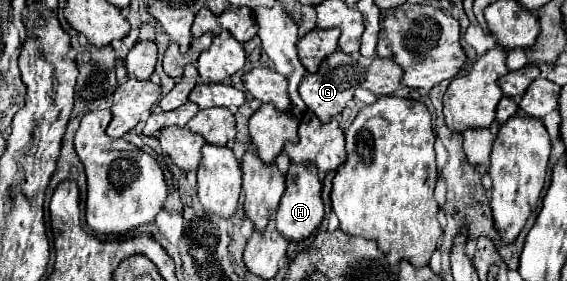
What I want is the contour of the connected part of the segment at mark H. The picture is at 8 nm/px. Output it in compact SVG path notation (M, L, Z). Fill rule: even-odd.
M290 163L286 173L286 191L276 213L276 229L290 241L302 241L310 237L322 223L324 203L322 203L322 181L318 169L312 163Z

